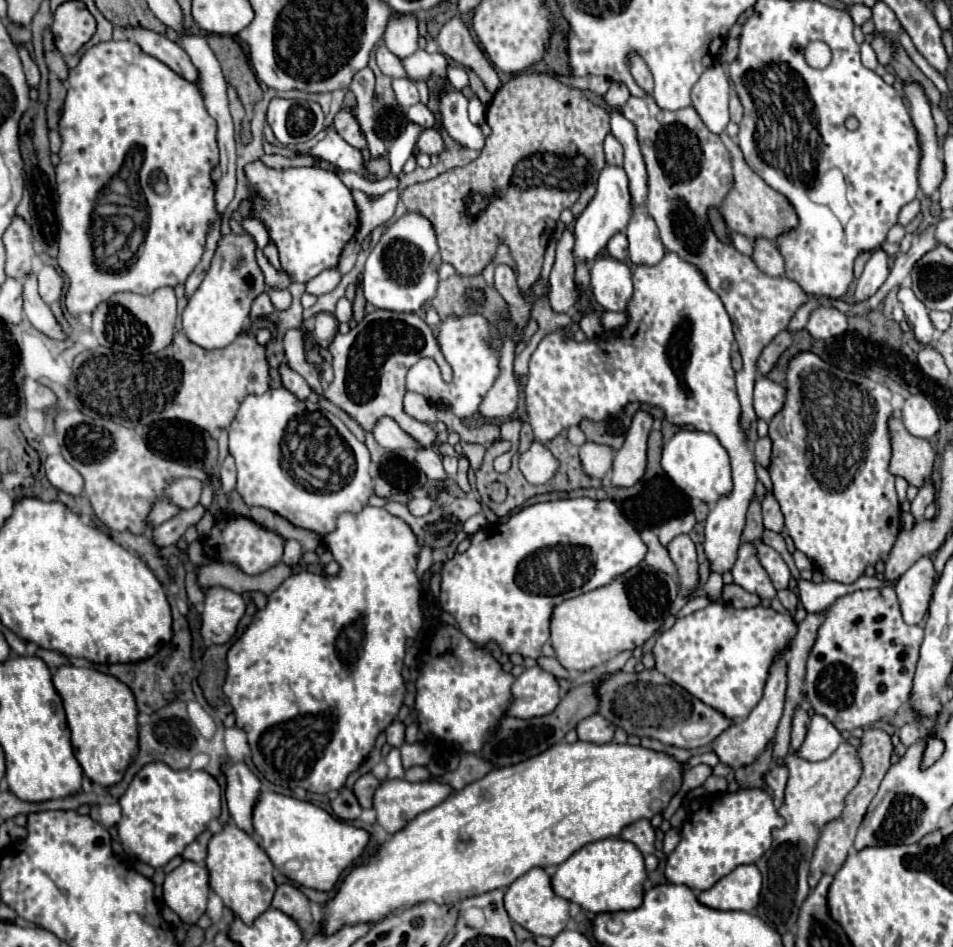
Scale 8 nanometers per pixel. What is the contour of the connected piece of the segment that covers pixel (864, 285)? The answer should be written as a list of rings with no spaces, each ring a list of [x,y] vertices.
[[[878,250],[872,254],[872,258],[866,262],[866,268],[862,276],[856,282],[856,292],[854,292],[854,302],[868,300],[878,292],[878,288],[886,282],[890,270],[888,270],[888,256]]]

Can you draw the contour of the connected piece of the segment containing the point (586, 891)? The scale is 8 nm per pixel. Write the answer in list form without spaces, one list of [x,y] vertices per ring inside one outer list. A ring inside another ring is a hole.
[[[604,838],[586,844],[566,862],[562,862],[552,876],[552,888],[558,896],[582,906],[582,910],[590,914],[602,914],[638,908],[642,904],[646,878],[648,872],[644,868],[642,852],[632,842],[620,838]]]

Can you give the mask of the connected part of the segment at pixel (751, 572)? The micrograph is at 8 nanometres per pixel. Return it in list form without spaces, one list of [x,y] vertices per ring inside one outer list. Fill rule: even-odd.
[[[742,544],[738,548],[738,558],[732,566],[732,576],[734,576],[734,584],[742,586],[746,592],[758,594],[760,598],[768,598],[772,600],[776,596],[776,590],[766,574],[766,570],[762,570],[758,556],[756,556],[756,548],[754,544]]]

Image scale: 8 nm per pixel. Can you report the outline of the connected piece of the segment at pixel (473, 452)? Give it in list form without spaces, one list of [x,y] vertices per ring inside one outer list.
[[[462,442],[462,448],[464,448],[464,452],[466,452],[468,460],[470,460],[472,470],[476,472],[476,470],[480,468],[480,464],[482,464],[482,454],[484,454],[486,446],[480,446],[480,444],[466,444],[466,442]]]

